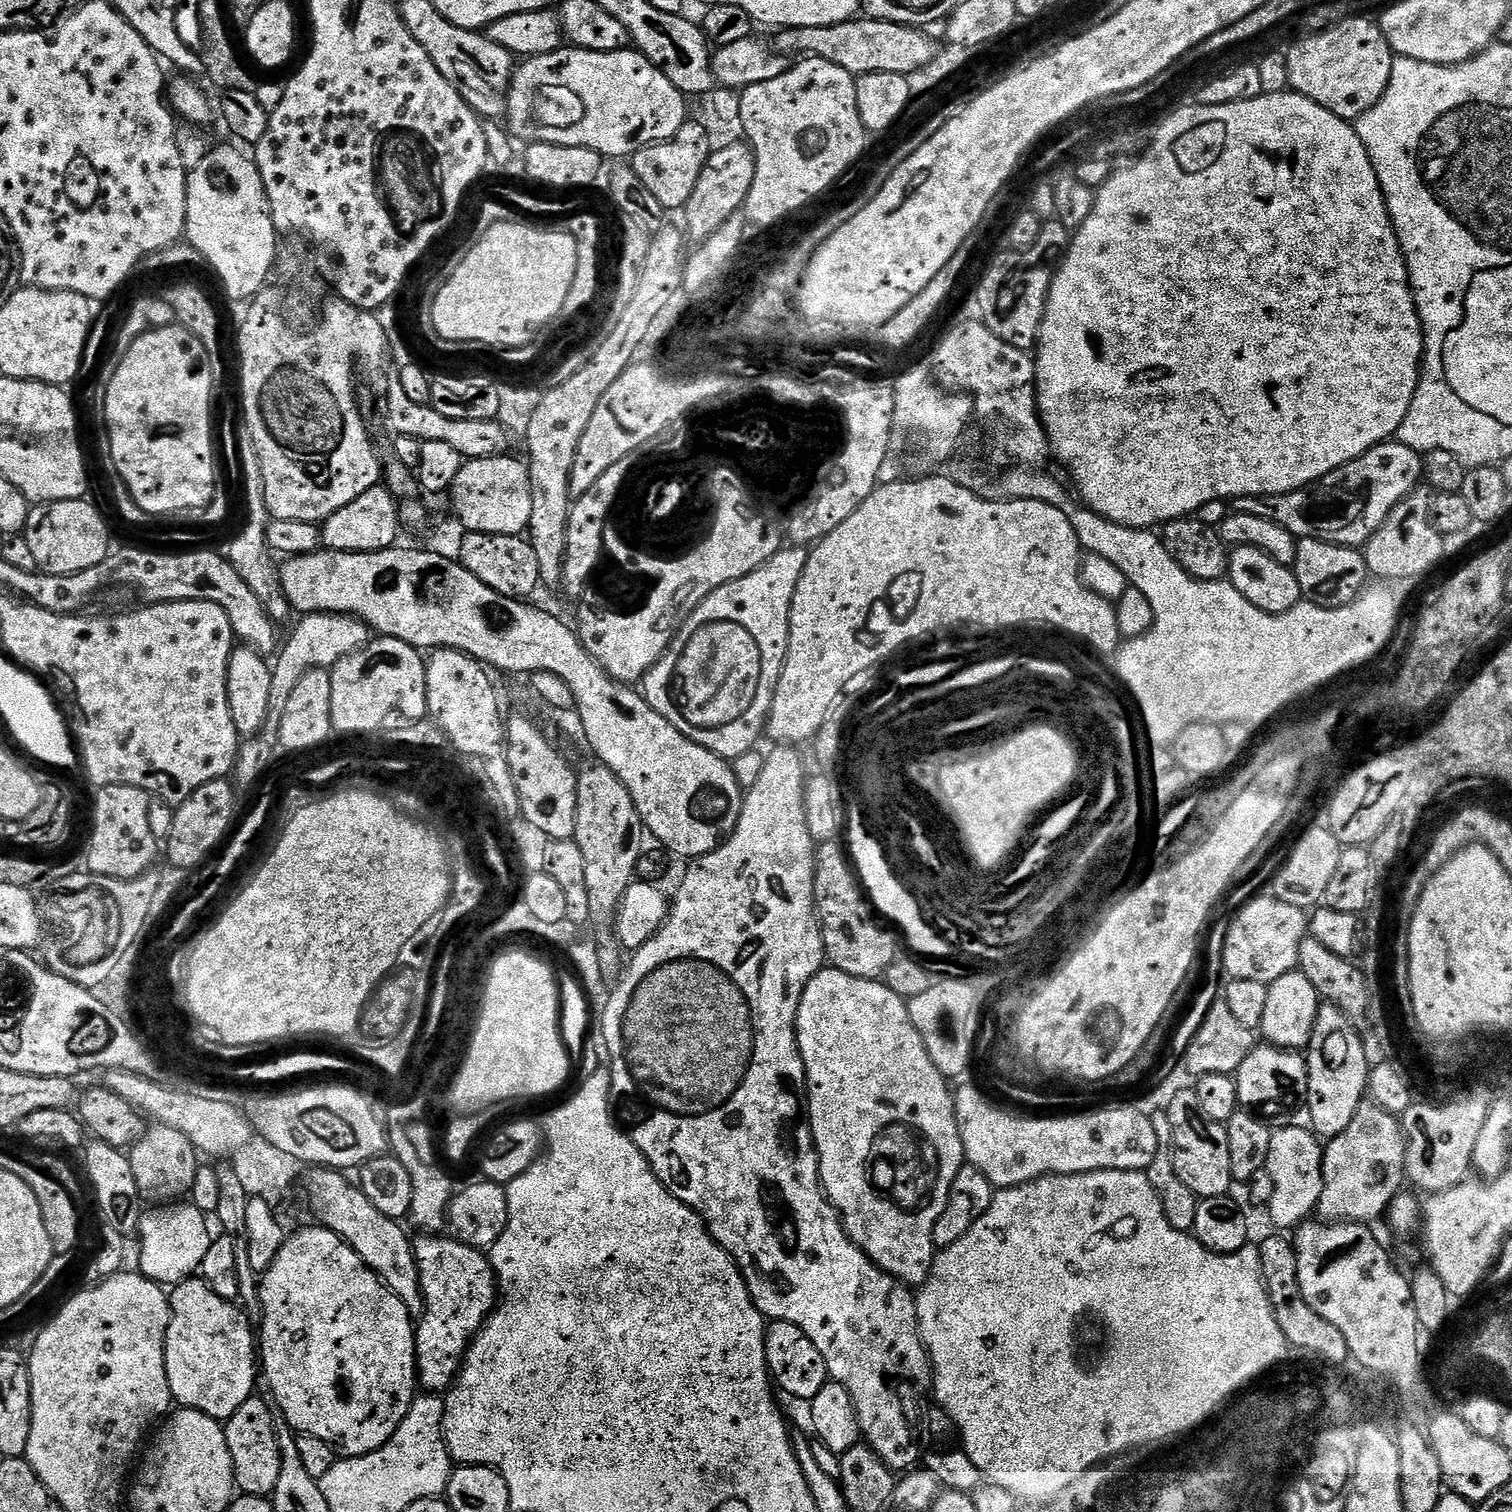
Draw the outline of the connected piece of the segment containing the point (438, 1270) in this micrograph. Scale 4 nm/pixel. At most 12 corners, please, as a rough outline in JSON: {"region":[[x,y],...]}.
{"region":[[420,1234],[416,1379],[452,1387],[498,1303],[481,1249]]}

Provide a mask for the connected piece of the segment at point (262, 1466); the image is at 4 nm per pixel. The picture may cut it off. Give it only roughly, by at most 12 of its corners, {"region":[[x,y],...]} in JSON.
{"region":[[242,1402],[224,1430],[236,1486],[271,1497],[282,1470],[274,1408]]}

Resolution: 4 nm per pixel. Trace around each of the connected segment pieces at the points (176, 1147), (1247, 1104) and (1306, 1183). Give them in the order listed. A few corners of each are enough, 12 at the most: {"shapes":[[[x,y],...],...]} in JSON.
{"shapes":[[[145,1127],[127,1158],[141,1201],[191,1193],[198,1153],[182,1130]],[[1257,1043],[1234,1074],[1243,1111],[1291,1121],[1308,1095],[1299,1051]],[[1309,1127],[1271,1136],[1266,1206],[1278,1230],[1319,1207],[1324,1146]]]}

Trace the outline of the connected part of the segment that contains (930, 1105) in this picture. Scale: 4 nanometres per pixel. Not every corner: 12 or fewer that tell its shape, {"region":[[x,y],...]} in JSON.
{"region":[[831,966],[796,1006],[806,1124],[853,1245],[932,1273],[965,1167],[904,997]]}

